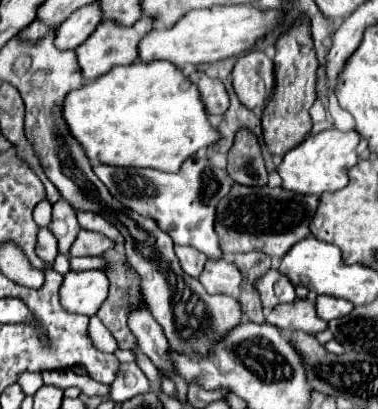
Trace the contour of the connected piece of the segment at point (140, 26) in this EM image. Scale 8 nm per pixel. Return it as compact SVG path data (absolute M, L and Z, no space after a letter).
M145 16L139 22L135 22L135 26L131 26L131 28L125 28L125 26L119 26L119 24L113 24L113 22L101 22L97 26L97 30L75 50L77 64L81 68L83 80L85 82L95 80L97 76L109 72L113 66L133 64L137 60L137 44L151 30L151 24L153 22L149 18L145 18Z

